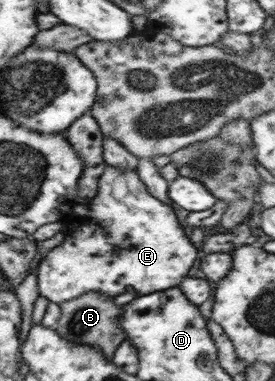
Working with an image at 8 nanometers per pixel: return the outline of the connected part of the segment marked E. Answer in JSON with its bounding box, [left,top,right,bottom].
[37,166,199,305]

